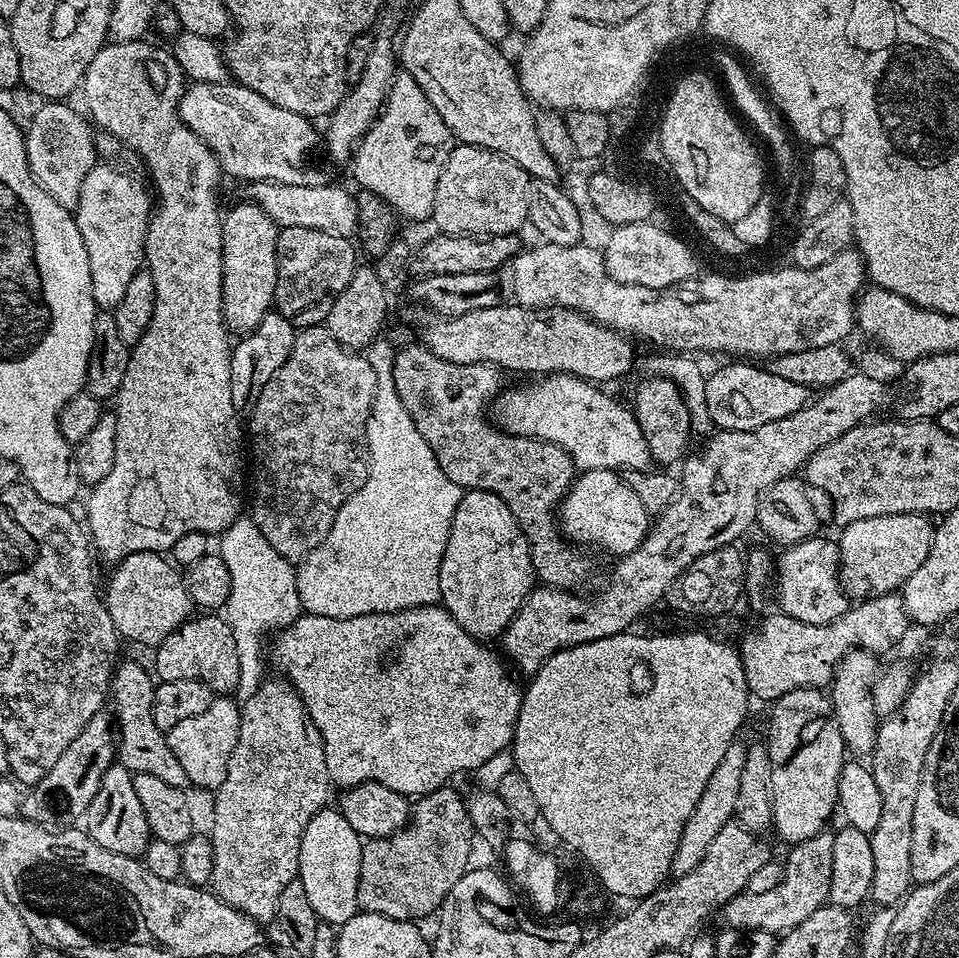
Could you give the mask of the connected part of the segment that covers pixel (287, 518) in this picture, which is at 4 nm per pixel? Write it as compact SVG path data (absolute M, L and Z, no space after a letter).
M324 324L299 329L290 358L262 386L262 394L258 394L258 402L246 420L246 436L252 439L252 480L256 483L250 519L274 550L288 561L299 561L326 538L336 512L366 482L366 426L375 389L376 375L367 355L344 348Z

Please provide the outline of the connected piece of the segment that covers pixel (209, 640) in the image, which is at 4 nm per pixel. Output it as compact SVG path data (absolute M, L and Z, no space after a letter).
M193 615L168 635L155 652L154 672L160 680L190 678L206 682L216 694L232 694L236 691L239 680L238 649L234 644L234 634L230 632L223 615Z

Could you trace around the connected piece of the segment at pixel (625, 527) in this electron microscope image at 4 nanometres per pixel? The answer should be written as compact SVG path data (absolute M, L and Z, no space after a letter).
M616 470L581 471L564 494L558 509L558 527L571 543L577 546L597 544L620 556L642 546L648 536L650 513L642 506L642 498L630 490L623 475Z

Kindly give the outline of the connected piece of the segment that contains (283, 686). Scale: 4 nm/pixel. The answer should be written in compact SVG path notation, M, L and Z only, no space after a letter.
M265 678L254 696L241 707L238 746L234 746L234 754L226 770L226 782L215 789L216 801L212 804L210 829L214 846L211 891L232 908L261 922L276 920L278 897L298 876L303 831L310 820L329 803L330 789L320 731L308 716L300 695L283 679L275 679Z

